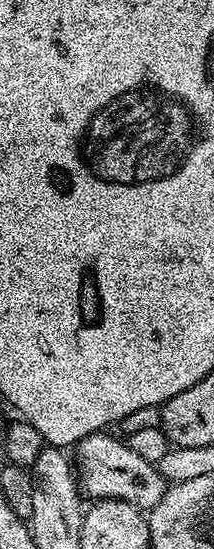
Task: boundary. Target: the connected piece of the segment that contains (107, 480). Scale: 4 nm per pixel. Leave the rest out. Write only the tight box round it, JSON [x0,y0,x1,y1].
[77,432,168,512]

